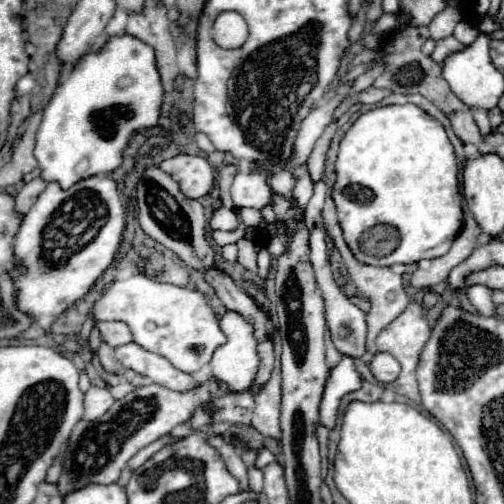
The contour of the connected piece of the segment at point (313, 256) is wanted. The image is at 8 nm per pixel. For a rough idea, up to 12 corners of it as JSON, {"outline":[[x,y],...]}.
{"outline":[[324,236],[310,238],[310,262],[340,354],[366,354],[366,314],[332,276]]}

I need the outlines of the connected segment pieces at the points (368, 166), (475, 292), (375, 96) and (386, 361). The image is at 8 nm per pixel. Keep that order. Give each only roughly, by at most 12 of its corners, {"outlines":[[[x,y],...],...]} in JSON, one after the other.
{"outlines":[[[360,114],[332,198],[370,266],[444,256],[464,214],[444,126]],[[470,286],[468,300],[480,314],[492,316],[494,302],[488,286]],[[368,88],[358,94],[356,104],[378,104],[388,92]],[[390,354],[372,358],[370,370],[376,380],[390,384],[400,366]]]}

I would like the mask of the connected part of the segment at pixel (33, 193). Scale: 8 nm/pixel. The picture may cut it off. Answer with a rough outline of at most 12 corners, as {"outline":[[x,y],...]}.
{"outline":[[46,180],[26,182],[16,196],[16,210],[24,216],[36,202]]}

